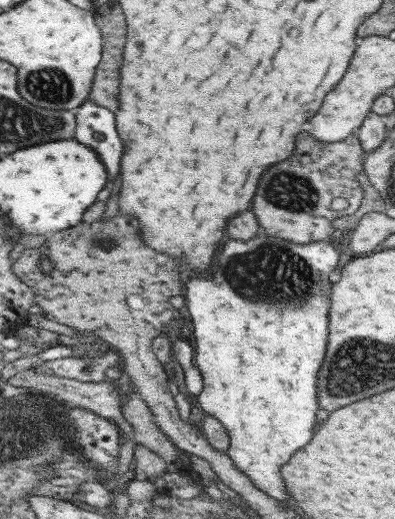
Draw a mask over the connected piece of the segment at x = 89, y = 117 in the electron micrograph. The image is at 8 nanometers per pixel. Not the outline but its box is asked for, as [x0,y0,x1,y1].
[76,100,124,180]

